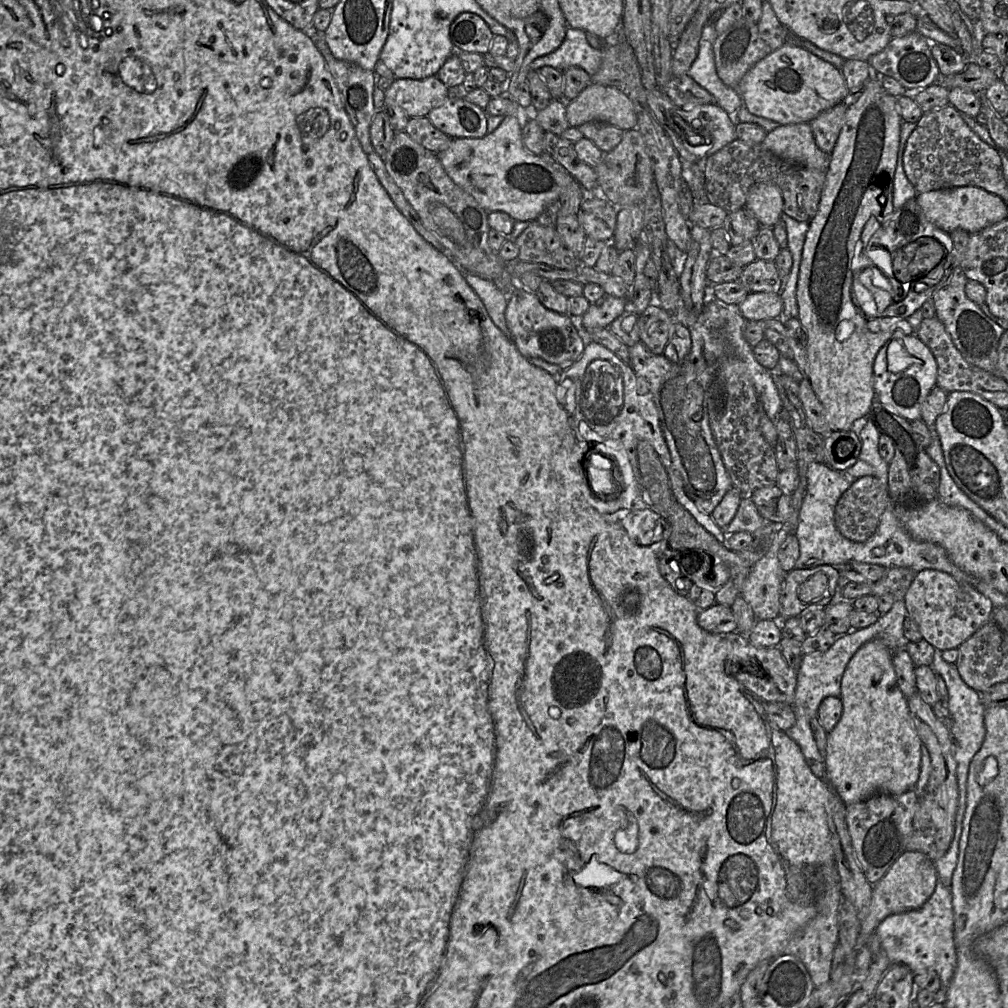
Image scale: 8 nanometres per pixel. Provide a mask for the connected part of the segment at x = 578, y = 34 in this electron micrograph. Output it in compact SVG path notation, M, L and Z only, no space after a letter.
M568 27L561 45L552 53L541 56L530 64L531 71L538 71L545 66L551 66L559 71L570 67L579 67L590 76L600 68L602 51L592 48L586 38L586 32Z

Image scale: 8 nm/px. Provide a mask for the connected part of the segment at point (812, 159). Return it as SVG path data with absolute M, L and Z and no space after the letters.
M809 123L780 125L760 145L783 160L822 172L830 164L831 154L818 148Z

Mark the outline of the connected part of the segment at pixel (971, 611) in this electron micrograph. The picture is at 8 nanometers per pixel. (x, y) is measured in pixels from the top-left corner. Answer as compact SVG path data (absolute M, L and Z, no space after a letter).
M924 569L916 573L905 594L907 616L918 625L924 640L935 649L958 648L980 627L992 619L993 604L969 583L961 583L950 574Z

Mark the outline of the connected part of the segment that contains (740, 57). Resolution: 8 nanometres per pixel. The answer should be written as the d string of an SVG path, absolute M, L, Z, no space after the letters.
M743 18L716 37L713 51L718 76L737 89L746 73L772 49L761 38L758 23Z

